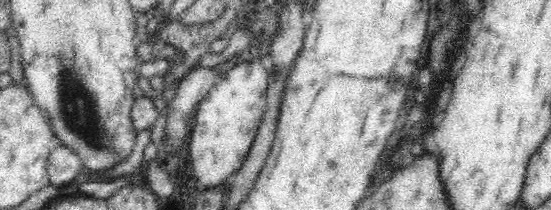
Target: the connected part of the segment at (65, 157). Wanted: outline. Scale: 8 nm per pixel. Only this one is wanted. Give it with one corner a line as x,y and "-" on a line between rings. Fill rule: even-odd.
60,142
57,148
50,151
47,162
47,172
50,176
50,183
56,187
61,186
66,190
66,186
75,176
81,172
83,163
71,148

